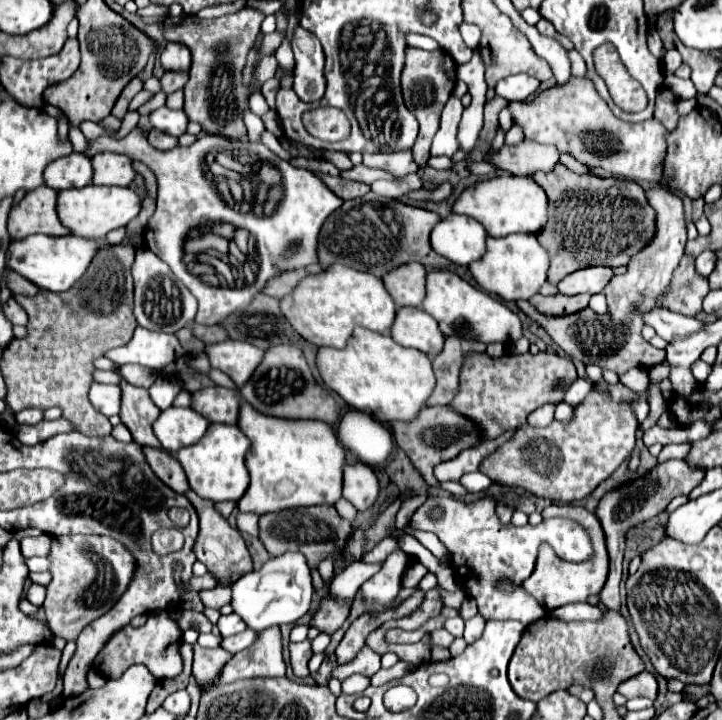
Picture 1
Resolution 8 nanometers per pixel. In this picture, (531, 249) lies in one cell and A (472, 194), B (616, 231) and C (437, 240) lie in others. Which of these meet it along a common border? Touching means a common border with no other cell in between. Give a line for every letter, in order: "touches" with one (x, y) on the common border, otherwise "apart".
A: touches (511, 233)
B: touches (547, 253)
C: touches (482, 255)

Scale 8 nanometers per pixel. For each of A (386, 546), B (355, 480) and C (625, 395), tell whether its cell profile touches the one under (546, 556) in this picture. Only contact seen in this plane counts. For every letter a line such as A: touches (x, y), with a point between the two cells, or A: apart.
A: apart
B: apart
C: touches (560, 503)

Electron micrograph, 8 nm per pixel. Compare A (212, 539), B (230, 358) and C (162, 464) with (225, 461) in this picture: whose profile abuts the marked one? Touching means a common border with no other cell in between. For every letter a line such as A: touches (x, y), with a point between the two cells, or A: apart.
A: touches (202, 496)
B: apart
C: touches (183, 469)

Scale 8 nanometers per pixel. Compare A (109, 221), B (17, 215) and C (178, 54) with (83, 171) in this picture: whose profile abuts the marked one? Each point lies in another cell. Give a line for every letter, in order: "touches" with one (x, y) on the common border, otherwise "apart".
A: touches (74, 187)
B: touches (50, 187)
C: apart

